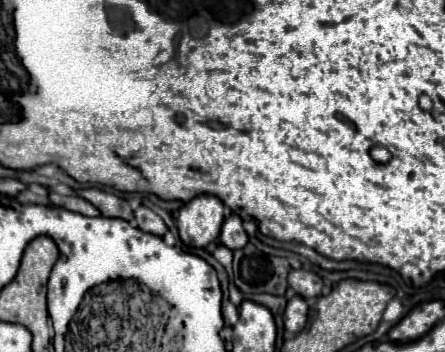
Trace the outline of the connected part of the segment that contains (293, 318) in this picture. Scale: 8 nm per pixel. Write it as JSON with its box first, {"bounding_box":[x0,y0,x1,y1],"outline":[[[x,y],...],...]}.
{"bounding_box":[285,296,307,334],"outline":[[[295,296],[293,300],[287,302],[285,308],[285,330],[291,334],[297,334],[303,330],[307,322],[307,302],[301,296]]]}

